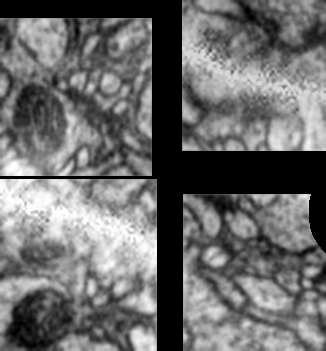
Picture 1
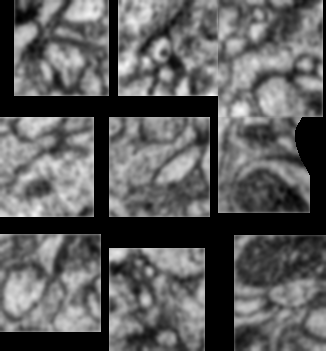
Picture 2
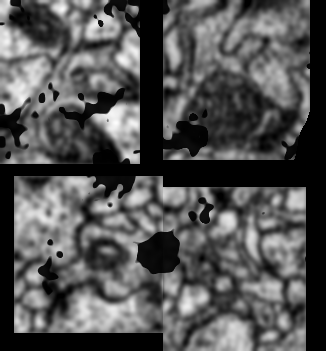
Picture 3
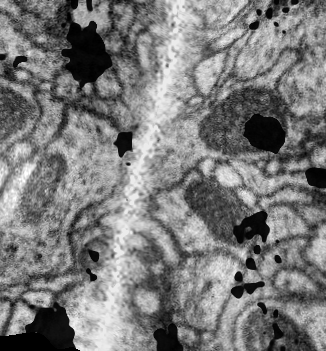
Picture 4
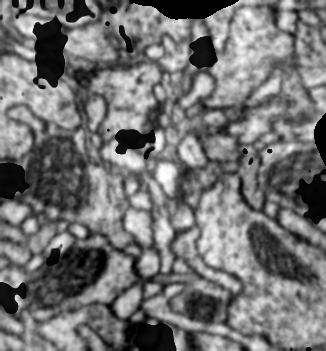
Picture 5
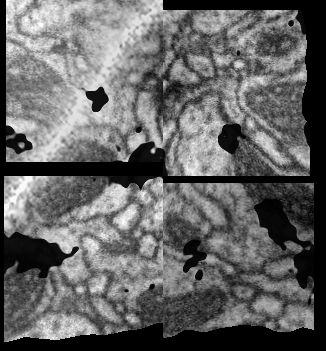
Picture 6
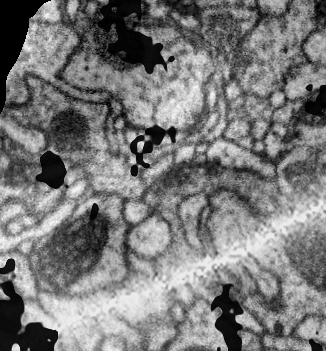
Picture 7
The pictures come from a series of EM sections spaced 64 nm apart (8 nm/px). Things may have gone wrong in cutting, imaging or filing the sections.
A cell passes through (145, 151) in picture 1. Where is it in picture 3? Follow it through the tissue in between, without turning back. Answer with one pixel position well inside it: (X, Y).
(283, 322)

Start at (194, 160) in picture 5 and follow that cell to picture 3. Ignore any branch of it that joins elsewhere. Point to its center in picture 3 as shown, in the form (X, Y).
(223, 283)

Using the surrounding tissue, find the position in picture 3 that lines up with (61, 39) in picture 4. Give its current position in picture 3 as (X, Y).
(187, 241)

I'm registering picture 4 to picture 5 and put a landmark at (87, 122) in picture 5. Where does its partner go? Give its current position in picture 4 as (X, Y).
(219, 82)

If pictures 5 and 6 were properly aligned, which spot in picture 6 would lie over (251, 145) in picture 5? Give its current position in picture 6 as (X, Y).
(236, 70)

